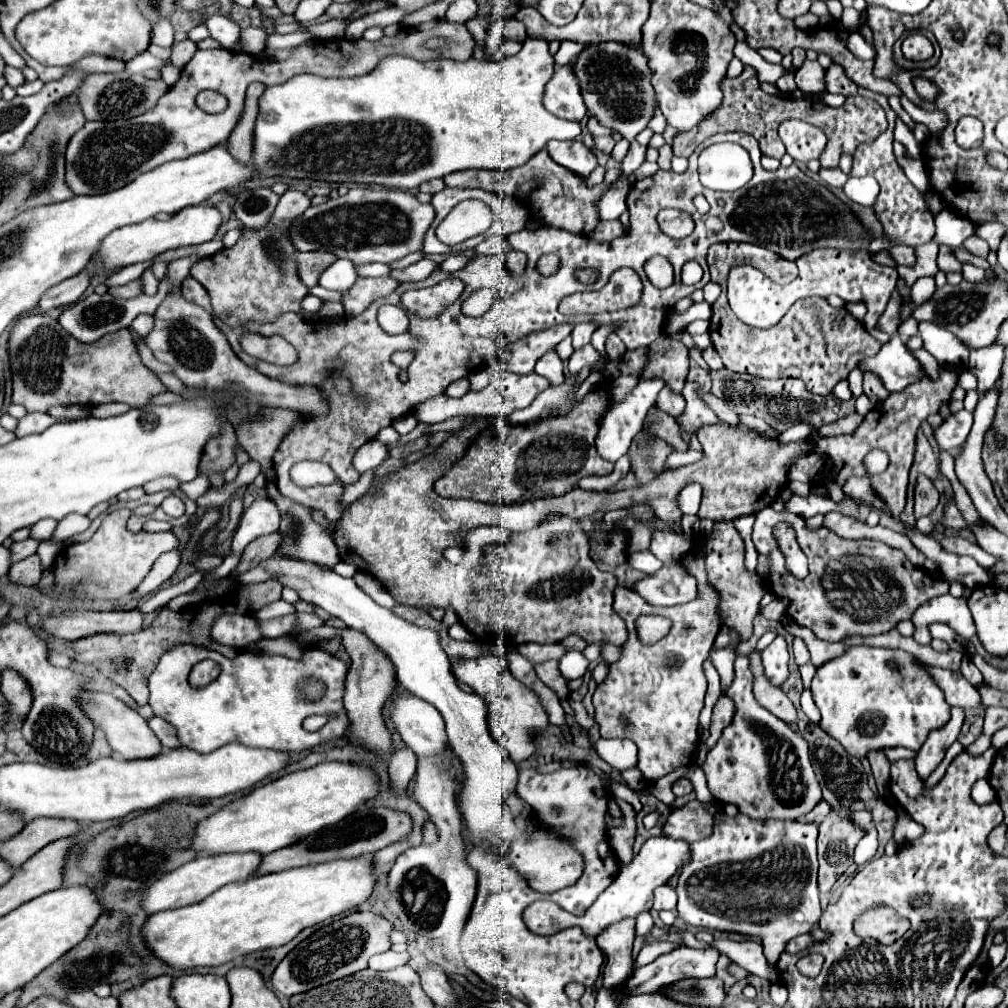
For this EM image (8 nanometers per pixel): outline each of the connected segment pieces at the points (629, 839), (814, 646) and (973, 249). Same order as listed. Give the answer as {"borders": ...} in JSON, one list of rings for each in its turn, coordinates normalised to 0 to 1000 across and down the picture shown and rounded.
{"borders":[[[[610,791],[611,797],[614,799],[617,808],[620,809],[620,818],[618,820],[606,820],[604,832],[606,832],[606,840],[610,842],[612,850],[616,852],[616,856],[624,856],[628,852],[628,832],[630,832],[630,811],[631,806],[627,799],[621,795]]],[[[780,617],[780,625],[788,632],[796,633],[805,648],[805,658],[809,662],[813,662],[820,656],[832,652],[841,646],[841,641],[836,637],[822,638],[813,635],[807,627],[800,622],[793,621],[788,617]]],[[[969,233],[959,235],[959,237],[955,239],[955,245],[957,245],[961,251],[971,253],[971,255],[975,255],[975,257],[977,257],[979,251],[981,251],[981,243],[979,243],[979,239],[973,237],[973,235],[969,235]]]]}

